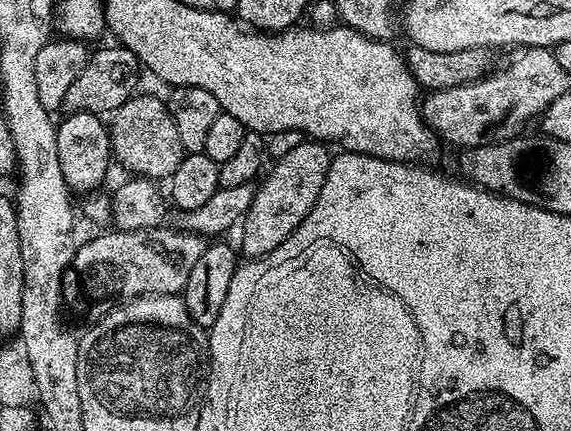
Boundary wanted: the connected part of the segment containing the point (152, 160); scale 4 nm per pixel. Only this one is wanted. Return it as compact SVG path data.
M162 96L141 97L134 104L131 101L121 103L121 107L109 115L111 156L121 168L131 168L132 174L152 179L170 179L173 171L177 171L177 163L181 163L185 156L177 123L173 123L173 115Z

